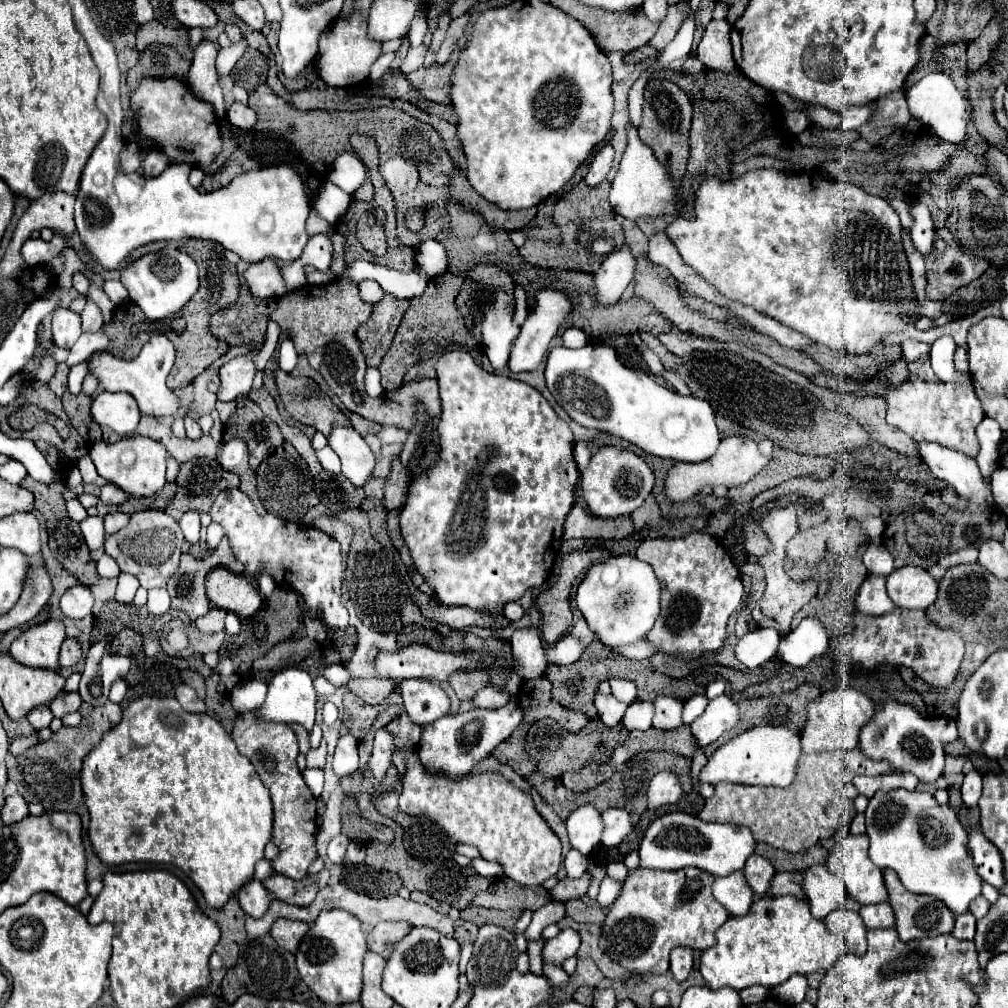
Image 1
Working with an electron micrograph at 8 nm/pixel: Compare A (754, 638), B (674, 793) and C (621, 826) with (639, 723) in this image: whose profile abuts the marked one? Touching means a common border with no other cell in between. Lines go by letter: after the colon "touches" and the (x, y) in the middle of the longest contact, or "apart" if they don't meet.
A: apart
B: apart
C: apart

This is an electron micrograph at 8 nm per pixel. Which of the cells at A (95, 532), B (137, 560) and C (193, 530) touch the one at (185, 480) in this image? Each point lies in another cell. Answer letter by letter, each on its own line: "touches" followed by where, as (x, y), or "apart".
A: apart
B: touches (171, 516)
C: touches (188, 511)

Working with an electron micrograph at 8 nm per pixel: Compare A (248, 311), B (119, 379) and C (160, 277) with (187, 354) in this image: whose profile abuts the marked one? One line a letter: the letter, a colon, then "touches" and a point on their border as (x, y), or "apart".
A: touches (217, 311)
B: touches (171, 343)
C: touches (198, 276)

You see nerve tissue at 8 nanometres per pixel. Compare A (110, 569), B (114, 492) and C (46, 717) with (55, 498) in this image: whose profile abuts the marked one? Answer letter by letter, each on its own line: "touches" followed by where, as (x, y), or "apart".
A: touches (97, 570)
B: apart
C: apart

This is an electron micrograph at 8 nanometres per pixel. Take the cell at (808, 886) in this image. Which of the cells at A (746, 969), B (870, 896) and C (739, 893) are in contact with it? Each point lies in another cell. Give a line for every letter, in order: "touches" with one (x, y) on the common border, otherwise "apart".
A: touches (811, 910)
B: touches (839, 877)
C: apart

